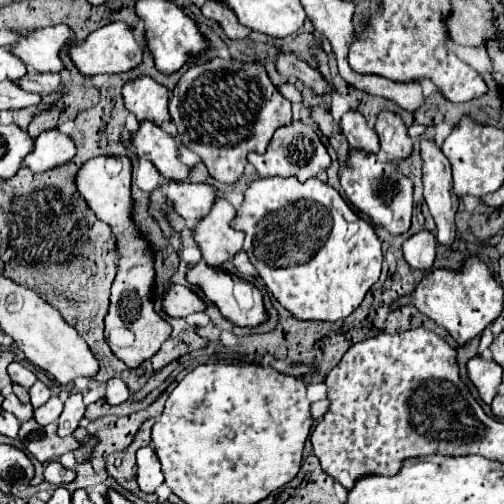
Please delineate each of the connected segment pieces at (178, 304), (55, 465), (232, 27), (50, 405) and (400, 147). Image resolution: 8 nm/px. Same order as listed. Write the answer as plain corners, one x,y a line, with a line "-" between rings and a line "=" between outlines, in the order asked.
172,285
162,299
162,311
170,317
186,317
196,311
204,311
204,301
184,285
=
52,461
48,463
46,471
44,471
44,477
48,483
54,483
54,485
66,485
66,483
72,483
76,479
76,473
62,467
58,461
=
206,3
202,7
202,15
216,21
224,29
226,37
230,37
230,39
244,39
252,33
244,25
238,23
236,15
232,15
232,11
228,11
228,7
224,7
220,3
=
52,395
42,407
34,409
34,419
36,419
40,425
48,425
48,423
58,421
60,413
62,413
62,401
60,401
56,395
=
382,111
374,129
380,137
380,149
386,153
388,161
406,159
412,153
412,139
400,115
392,111

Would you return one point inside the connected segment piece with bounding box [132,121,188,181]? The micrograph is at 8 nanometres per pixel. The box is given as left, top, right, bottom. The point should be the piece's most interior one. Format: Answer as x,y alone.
153,144

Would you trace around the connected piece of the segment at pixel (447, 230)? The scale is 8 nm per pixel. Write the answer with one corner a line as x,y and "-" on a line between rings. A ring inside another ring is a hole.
432,139
420,141
420,155
424,161
424,199
438,227
438,243
448,247
456,237
454,215
460,199
454,193
452,171
440,145

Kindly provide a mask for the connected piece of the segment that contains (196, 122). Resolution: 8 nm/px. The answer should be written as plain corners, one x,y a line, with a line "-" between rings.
214,57
210,61
192,65
180,77
180,81
174,87
172,97
170,97
170,117
172,117
172,123
178,127
178,135
180,135
182,143
190,151
200,155
200,159
208,167
208,173
220,183
234,183
242,175
242,171
248,163
246,161
248,151
264,153
274,131
292,121
292,105
274,87
264,65

